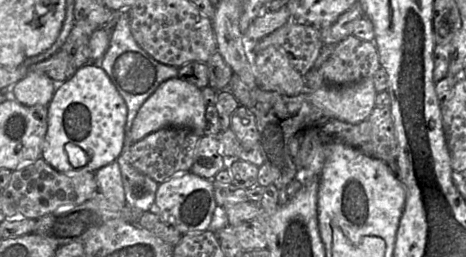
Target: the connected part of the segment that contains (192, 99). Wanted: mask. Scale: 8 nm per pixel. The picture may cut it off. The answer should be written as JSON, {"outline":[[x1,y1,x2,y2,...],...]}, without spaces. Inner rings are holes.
{"outline":[[179,77,168,79,141,106,132,123,131,139,138,142,165,127,186,128,204,135,206,107,200,88]]}

